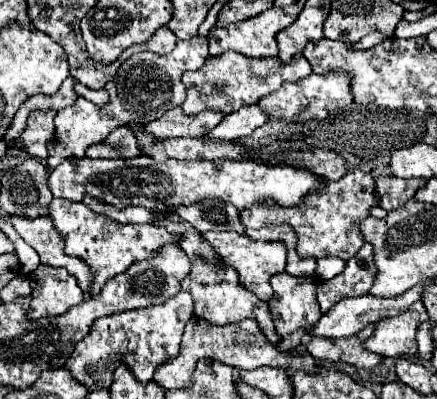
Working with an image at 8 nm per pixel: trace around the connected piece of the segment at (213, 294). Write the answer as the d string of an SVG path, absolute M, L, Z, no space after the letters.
M170 214L168 218L164 220L158 220L156 222L158 226L164 226L170 234L180 234L182 236L182 248L184 252L188 254L188 258L192 260L192 272L188 274L188 278L182 282L182 290L190 292L192 298L194 298L194 314L198 318L204 318L212 324L232 324L232 322L238 322L238 320L246 320L246 318L254 318L258 320L262 332L266 334L266 338L272 342L272 344L278 344L278 334L272 326L272 318L270 318L270 310L266 306L266 302L258 300L258 296L254 296L250 290L246 290L240 282L238 282L238 276L234 270L224 270L224 268L216 268L218 264L218 256L210 250L208 242L202 240L202 236L186 222L182 220L180 216L176 214Z

